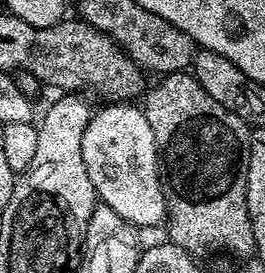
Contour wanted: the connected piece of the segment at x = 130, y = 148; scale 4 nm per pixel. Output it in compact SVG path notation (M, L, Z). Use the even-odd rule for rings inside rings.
M110 102L93 113L88 122L88 126L84 130L84 138L80 142L80 150L84 154L84 170L88 170L88 178L92 178L92 186L94 187L94 195L99 201L108 206L112 206L112 210L116 210L116 214L120 214L120 218L124 218L129 224L137 226L139 229L145 230L153 224L158 224L167 219L166 215L166 199L162 193L162 179L158 173L158 151L156 150L156 138L152 134L152 126L148 126L148 118L145 111L141 107L133 108L135 105L130 102Z

